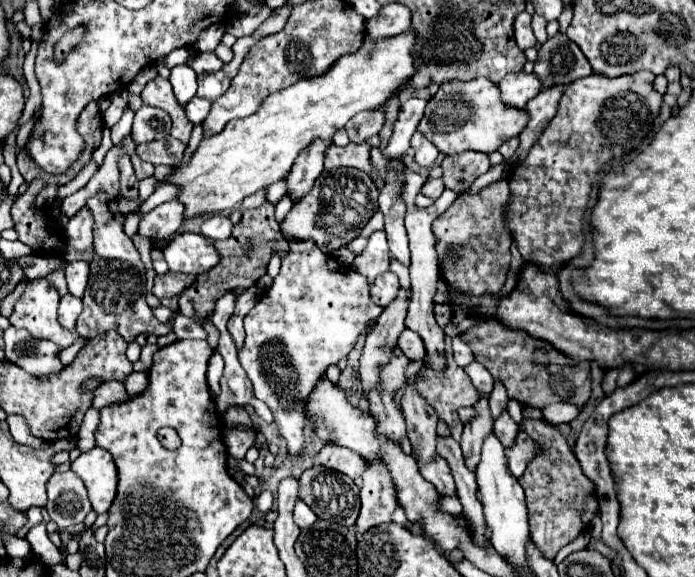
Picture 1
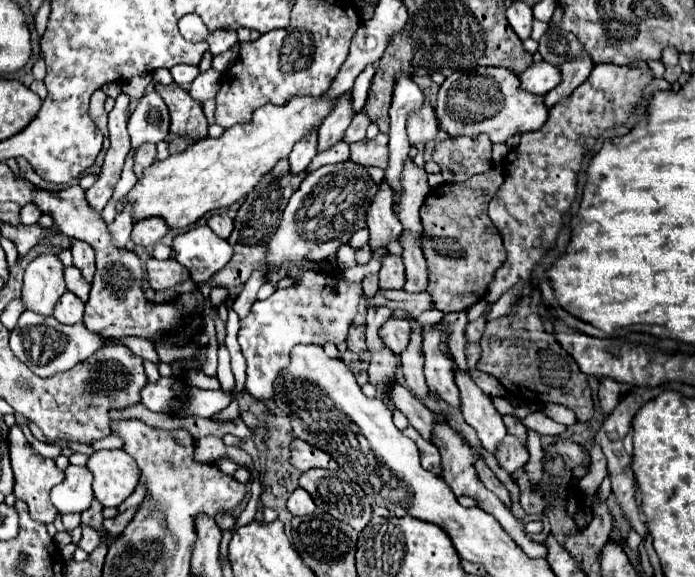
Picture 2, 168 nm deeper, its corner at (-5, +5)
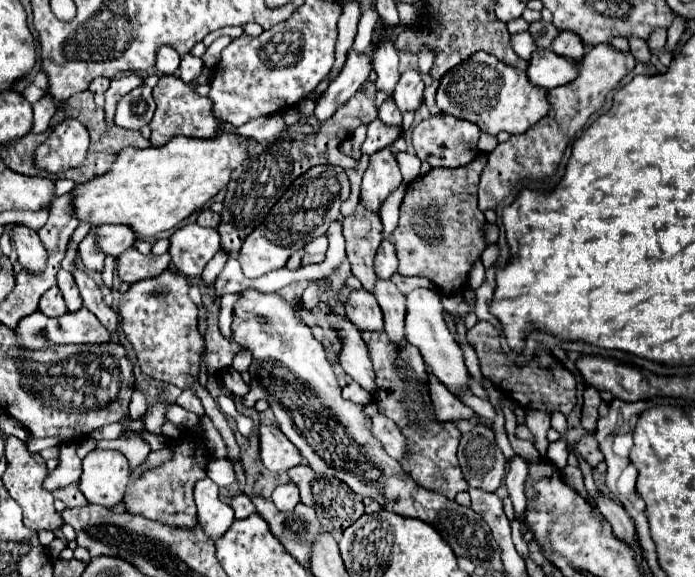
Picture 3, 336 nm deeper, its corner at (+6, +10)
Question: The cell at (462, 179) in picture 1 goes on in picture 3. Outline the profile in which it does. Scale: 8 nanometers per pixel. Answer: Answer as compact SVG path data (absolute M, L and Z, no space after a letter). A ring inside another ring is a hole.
M433 115L427 121L421 121L415 129L413 129L413 149L415 155L421 161L427 161L431 167L463 167L467 163L471 163L475 159L475 155L479 153L477 149L477 139L479 139L479 129L477 125L457 119L457 117L449 117L449 115Z

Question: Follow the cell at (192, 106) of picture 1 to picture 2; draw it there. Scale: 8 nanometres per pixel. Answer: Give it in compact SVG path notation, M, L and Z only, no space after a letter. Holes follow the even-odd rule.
M210 68L208 72L200 72L200 74L198 74L198 78L190 84L188 94L190 94L196 102L204 104L206 100L216 98L218 88L220 88L220 74L218 74L214 68Z

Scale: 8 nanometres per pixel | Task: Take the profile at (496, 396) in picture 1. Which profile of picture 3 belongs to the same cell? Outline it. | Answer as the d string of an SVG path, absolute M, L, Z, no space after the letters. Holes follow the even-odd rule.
M515 457L509 463L509 471L505 475L505 485L507 485L507 493L509 499L513 501L513 509L515 509L515 519L523 521L525 519L525 479L527 479L527 463L523 457Z

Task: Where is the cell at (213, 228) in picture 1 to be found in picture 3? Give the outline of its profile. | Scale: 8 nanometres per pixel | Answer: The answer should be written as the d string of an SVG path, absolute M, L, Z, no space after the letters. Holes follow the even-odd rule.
M203 209L203 211L199 213L199 217L197 217L197 223L203 225L203 227L217 227L219 221L221 221L219 215L213 213L211 209Z

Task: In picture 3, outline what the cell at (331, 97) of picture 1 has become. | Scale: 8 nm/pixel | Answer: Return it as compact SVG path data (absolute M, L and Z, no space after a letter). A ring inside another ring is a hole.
M221 133L215 139L191 139L191 137L173 137L163 147L147 147L147 149L135 149L127 147L117 155L117 161L113 161L111 169L103 175L97 175L81 185L73 187L73 213L81 223L93 225L103 225L103 223L113 223L113 225L127 225L137 233L137 237L153 237L161 231L169 231L181 221L185 221L191 213L199 211L205 203L209 203L221 189L227 187L229 175L233 169L237 169L247 157L247 139L231 135L231 133Z

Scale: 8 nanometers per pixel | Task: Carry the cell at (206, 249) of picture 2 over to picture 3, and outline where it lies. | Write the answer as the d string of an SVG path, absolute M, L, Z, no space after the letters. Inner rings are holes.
M187 223L171 235L171 259L173 265L189 279L197 279L209 259L221 249L217 229Z

